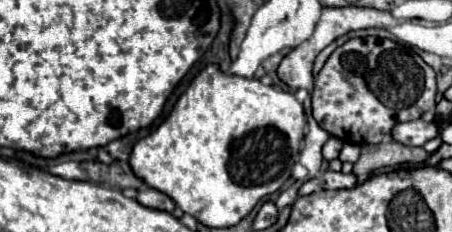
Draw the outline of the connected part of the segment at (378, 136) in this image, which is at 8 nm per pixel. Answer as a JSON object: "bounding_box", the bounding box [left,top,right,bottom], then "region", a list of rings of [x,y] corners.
{"bounding_box":[312,37,436,143],"region":[[[364,37],[350,39],[340,45],[326,61],[322,71],[316,75],[314,93],[312,93],[312,115],[318,125],[330,135],[346,143],[382,143],[390,139],[394,125],[404,121],[414,121],[422,113],[430,111],[436,105],[436,73],[430,65],[422,61],[414,49],[394,43],[390,39]]]}

